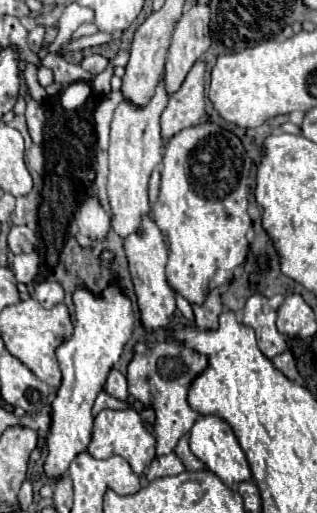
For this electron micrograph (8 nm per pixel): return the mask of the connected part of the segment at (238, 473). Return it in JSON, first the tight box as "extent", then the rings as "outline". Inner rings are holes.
{"extent":[190,416,252,486],"outline":[[[200,416],[192,430],[190,430],[190,450],[194,452],[196,458],[200,458],[208,470],[212,470],[226,486],[232,486],[234,482],[250,482],[252,480],[252,472],[248,466],[248,460],[232,432],[232,428],[218,416]]]}

